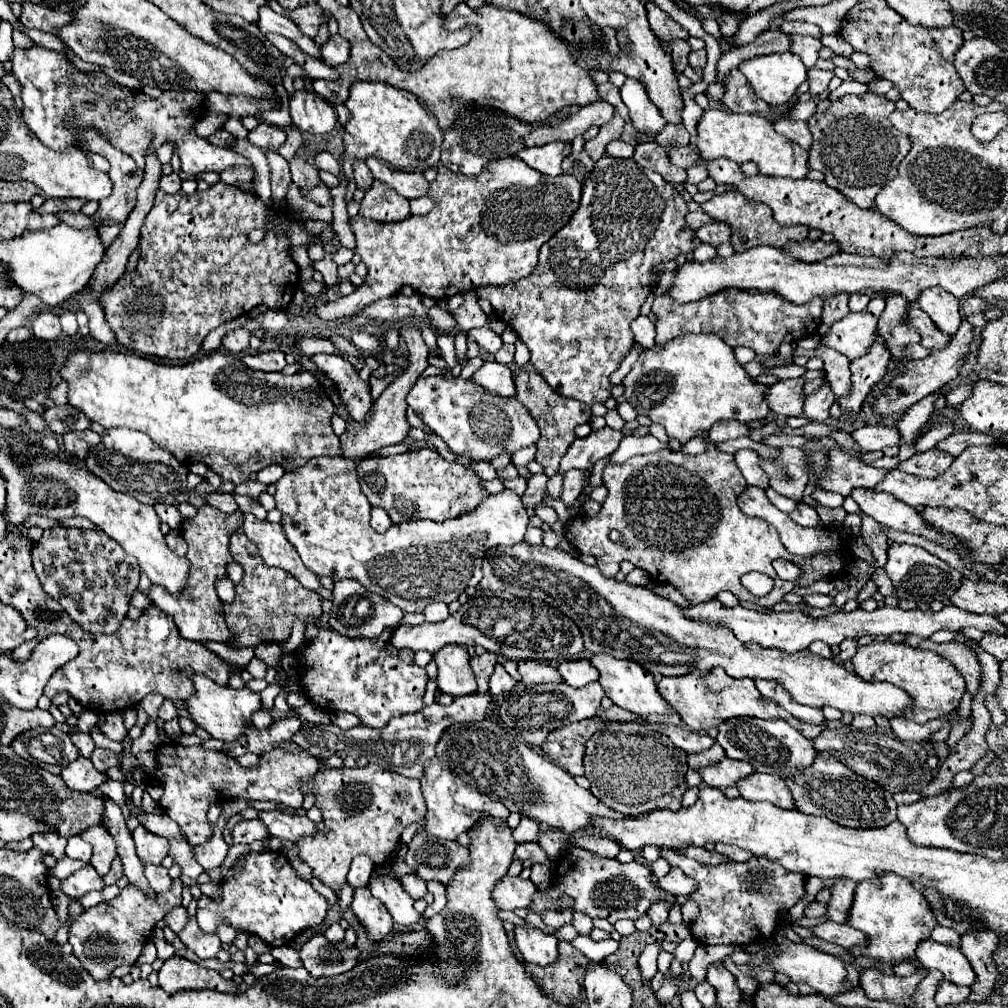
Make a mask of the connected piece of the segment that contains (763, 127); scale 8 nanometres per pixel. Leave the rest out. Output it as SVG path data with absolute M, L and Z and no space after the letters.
M708 108L704 110L702 118L696 124L696 132L698 132L698 150L702 152L704 160L716 160L716 158L728 158L734 160L736 164L744 164L748 160L756 162L760 166L760 174L768 174L768 176L790 176L790 178L804 178L808 172L808 152L804 152L798 144L790 142L788 138L780 136L774 128L772 122L766 120L764 116L756 116L756 114L734 114L728 110L718 110L718 108Z

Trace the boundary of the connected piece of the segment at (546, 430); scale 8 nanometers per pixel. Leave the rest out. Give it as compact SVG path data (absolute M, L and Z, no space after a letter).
M520 370L514 376L514 382L516 382L516 398L520 402L524 402L528 412L532 412L532 418L540 428L540 440L536 442L536 448L538 448L536 462L540 462L544 466L546 476L554 476L558 472L560 458L566 454L568 446L576 438L574 428L578 424L590 422L592 410L588 406L584 406L582 402L576 402L572 398L564 398L564 396L556 394L556 390L552 390L552 386L548 386L536 370Z

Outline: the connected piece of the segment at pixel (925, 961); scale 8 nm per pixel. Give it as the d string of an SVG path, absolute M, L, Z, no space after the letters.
M928 938L918 944L916 958L924 968L940 970L944 974L944 978L952 984L970 988L976 982L976 974L974 974L970 962L954 946L938 944L932 938Z

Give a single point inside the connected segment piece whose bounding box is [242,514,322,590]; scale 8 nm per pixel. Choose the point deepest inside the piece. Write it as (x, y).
(275, 549)

